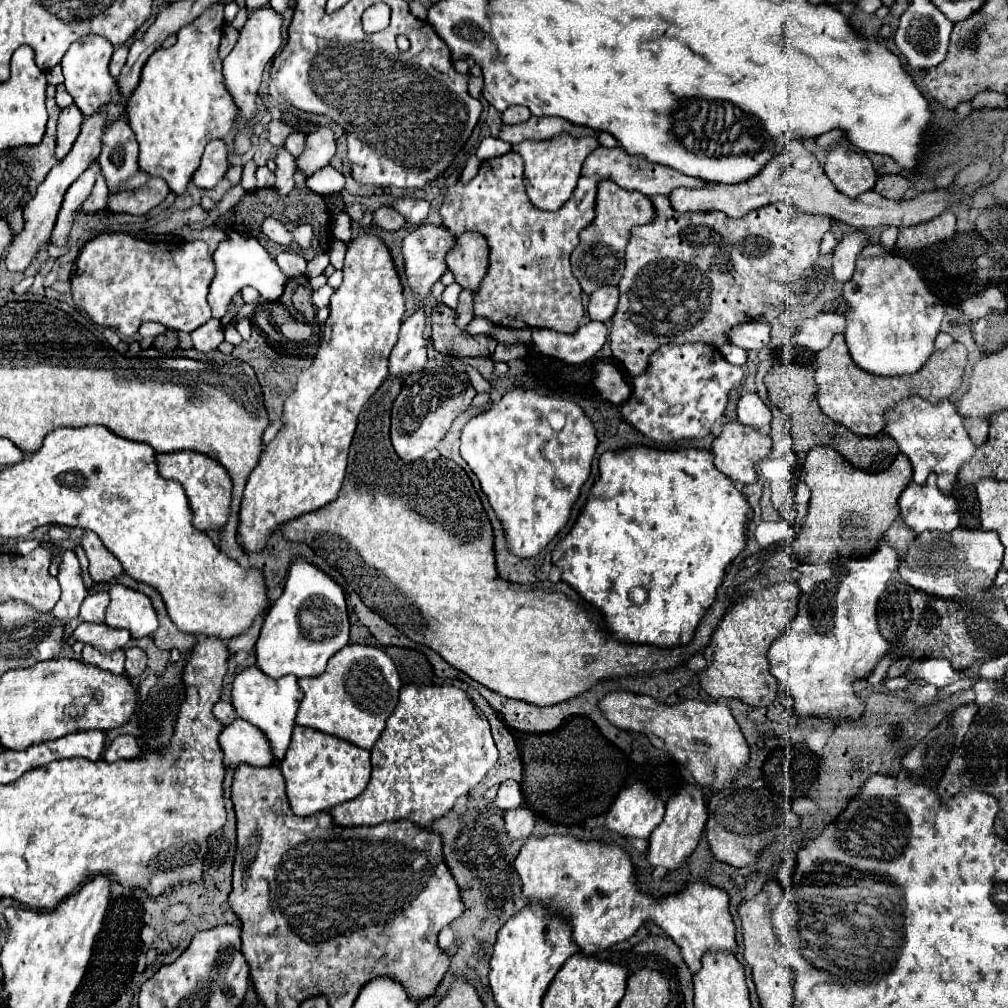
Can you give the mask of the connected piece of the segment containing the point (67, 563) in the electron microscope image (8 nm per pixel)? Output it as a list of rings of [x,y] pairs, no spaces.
[[[60,550],[60,564],[58,564],[58,582],[62,586],[60,604],[52,610],[54,618],[64,620],[64,624],[78,618],[78,610],[82,600],[86,598],[88,588],[80,576],[80,564],[72,550]]]

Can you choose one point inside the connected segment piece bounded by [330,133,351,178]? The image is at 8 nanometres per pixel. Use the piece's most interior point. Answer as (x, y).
(339, 161)

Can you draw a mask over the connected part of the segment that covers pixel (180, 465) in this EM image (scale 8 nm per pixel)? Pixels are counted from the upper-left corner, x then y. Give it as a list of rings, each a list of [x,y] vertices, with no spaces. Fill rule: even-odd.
[[[182,450],[182,452],[170,452],[170,454],[158,454],[158,470],[160,476],[164,478],[172,478],[178,480],[190,500],[192,512],[194,516],[194,526],[198,530],[220,530],[226,526],[228,516],[230,516],[230,502],[232,502],[232,482],[228,472],[224,470],[224,466],[220,466],[216,460],[198,454],[198,452],[190,452],[190,450]]]

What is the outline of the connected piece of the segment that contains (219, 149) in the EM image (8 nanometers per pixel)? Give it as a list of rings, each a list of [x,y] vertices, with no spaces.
[[[224,140],[208,142],[206,152],[202,156],[202,164],[194,172],[194,184],[198,188],[214,188],[230,168],[228,158],[230,158],[230,150],[224,144]]]

